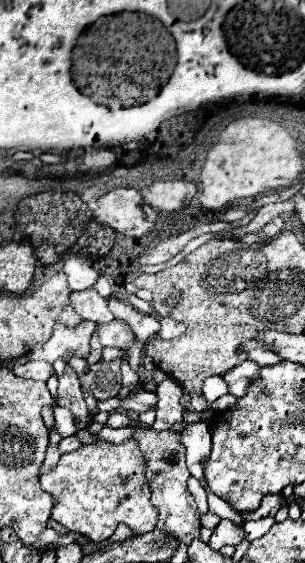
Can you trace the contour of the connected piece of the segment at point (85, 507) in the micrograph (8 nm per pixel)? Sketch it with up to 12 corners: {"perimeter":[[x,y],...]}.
{"perimeter":[[135,440],[61,454],[41,474],[53,520],[91,542],[159,512]]}

